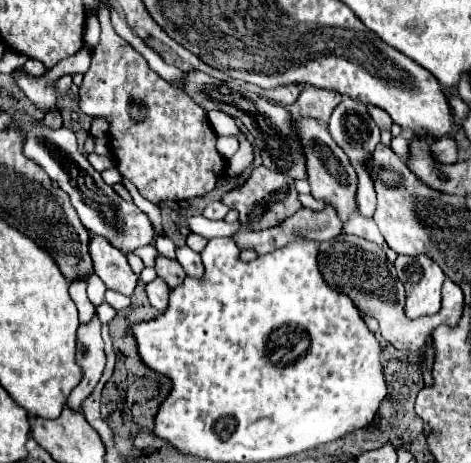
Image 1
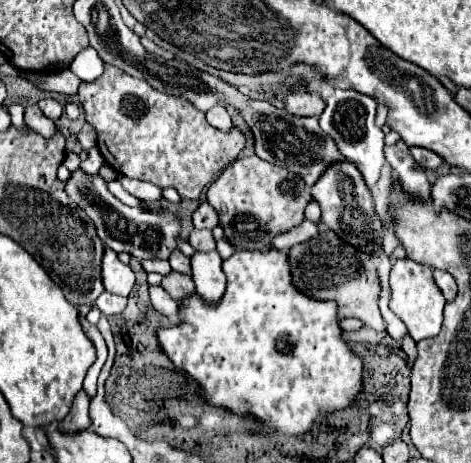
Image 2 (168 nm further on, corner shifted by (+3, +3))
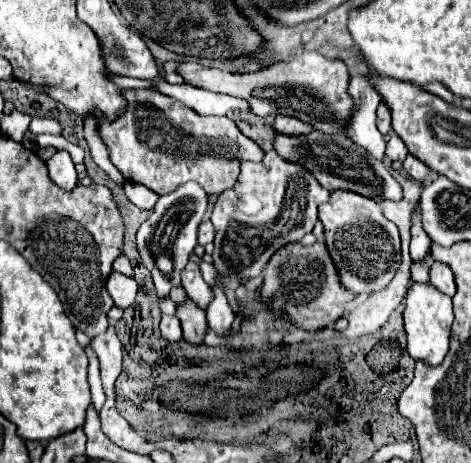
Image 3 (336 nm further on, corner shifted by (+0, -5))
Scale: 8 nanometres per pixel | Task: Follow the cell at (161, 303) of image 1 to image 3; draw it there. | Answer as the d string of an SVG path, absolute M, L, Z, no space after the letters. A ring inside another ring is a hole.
M162 316L160 322L160 334L164 340L168 342L180 342L182 340L182 328L180 328L180 320L176 316Z

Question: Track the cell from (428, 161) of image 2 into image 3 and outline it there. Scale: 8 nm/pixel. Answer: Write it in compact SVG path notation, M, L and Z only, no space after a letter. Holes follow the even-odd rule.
M412 154L406 156L402 166L408 172L408 176L414 178L414 180L426 180L430 176L430 168L424 162L420 162L416 156L412 156Z

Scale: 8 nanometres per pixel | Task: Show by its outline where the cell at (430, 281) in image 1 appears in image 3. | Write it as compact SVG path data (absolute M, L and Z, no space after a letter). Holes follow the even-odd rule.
M412 282L408 296L404 300L404 328L408 334L408 354L414 360L424 362L426 366L438 366L442 364L444 356L450 348L450 326L454 320L452 314L452 298L438 292L434 286Z

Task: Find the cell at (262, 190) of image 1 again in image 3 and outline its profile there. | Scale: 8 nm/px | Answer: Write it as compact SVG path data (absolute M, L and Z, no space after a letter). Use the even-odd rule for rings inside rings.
M276 150L266 152L262 162L244 162L240 178L234 188L222 192L212 210L212 224L216 230L214 236L214 268L220 276L230 280L246 282L262 274L266 260L280 248L280 244L298 242L304 234L312 232L314 224L318 222L318 206L330 198L330 192L324 190L318 180L300 164L284 160Z

